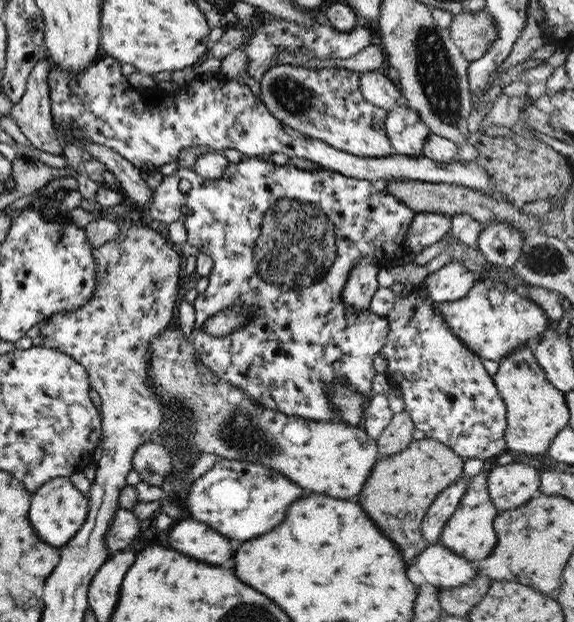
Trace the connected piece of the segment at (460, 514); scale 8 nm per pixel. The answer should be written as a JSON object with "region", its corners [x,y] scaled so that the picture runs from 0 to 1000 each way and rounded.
{"region":[[[836,757],[833,764],[817,770],[810,791],[801,801],[798,818],[793,818],[787,831],[777,836],[763,863],[763,873],[815,902],[843,899],[864,873],[864,863],[857,854],[857,831],[864,828],[864,818],[850,801],[847,764],[850,764],[850,757]]]}

